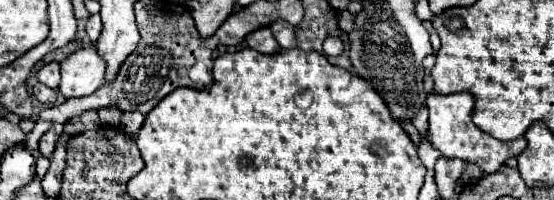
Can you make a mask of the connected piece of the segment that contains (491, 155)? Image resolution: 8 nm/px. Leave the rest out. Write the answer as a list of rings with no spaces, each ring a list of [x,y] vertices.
[[[453,93],[453,95],[435,95],[427,97],[429,109],[429,127],[431,127],[431,143],[435,149],[441,151],[445,157],[457,157],[467,163],[475,163],[481,167],[483,173],[495,173],[509,157],[517,157],[525,147],[527,141],[523,137],[513,141],[499,141],[489,133],[483,133],[471,119],[473,111],[473,97],[469,93]]]

